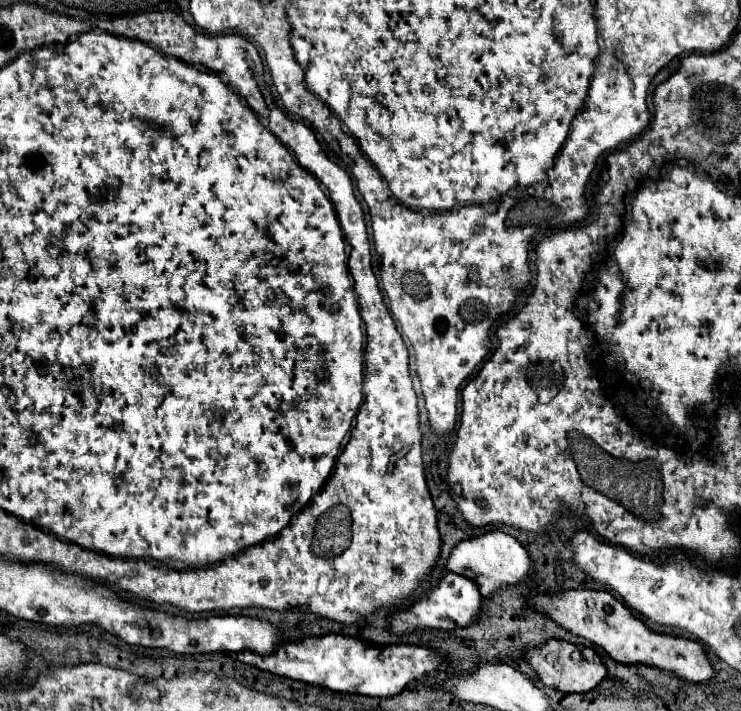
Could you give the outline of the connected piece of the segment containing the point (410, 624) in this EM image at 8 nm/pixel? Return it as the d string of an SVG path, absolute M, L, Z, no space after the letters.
M447 573L425 597L415 601L407 611L393 613L389 617L391 631L397 635L405 635L415 631L417 627L435 627L435 629L457 629L457 627L469 627L475 621L479 621L481 613L481 593L479 585L475 581L469 581L467 577L461 577L457 573Z

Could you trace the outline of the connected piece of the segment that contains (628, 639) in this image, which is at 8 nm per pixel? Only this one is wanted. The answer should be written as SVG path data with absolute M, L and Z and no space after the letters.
M577 589L577 591L557 593L557 595L537 595L533 599L533 605L537 609L543 609L543 613L551 615L553 621L557 621L573 635L579 635L603 647L607 655L611 655L619 663L657 667L661 671L677 675L687 683L705 683L715 673L709 663L707 651L703 649L701 643L685 637L673 637L673 635L651 631L639 617L633 615L633 611L623 601L615 599L607 591Z

